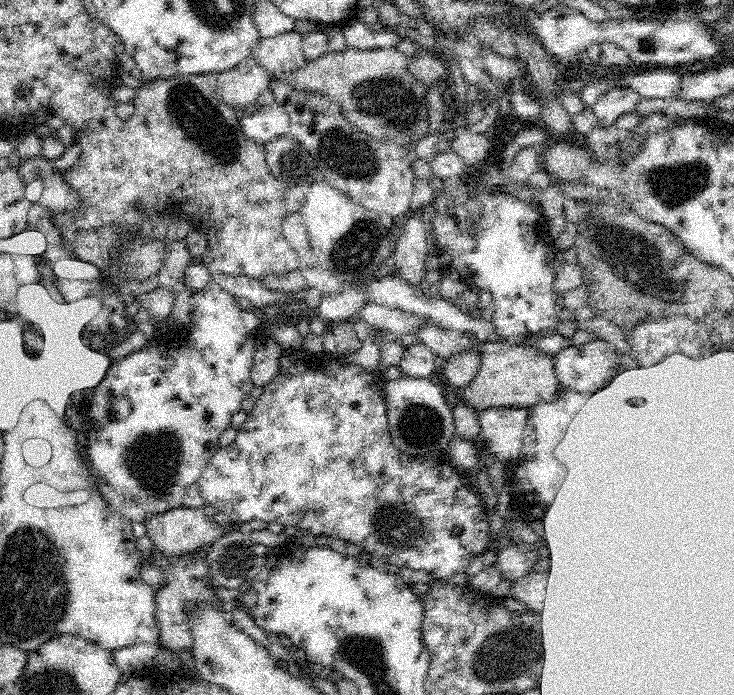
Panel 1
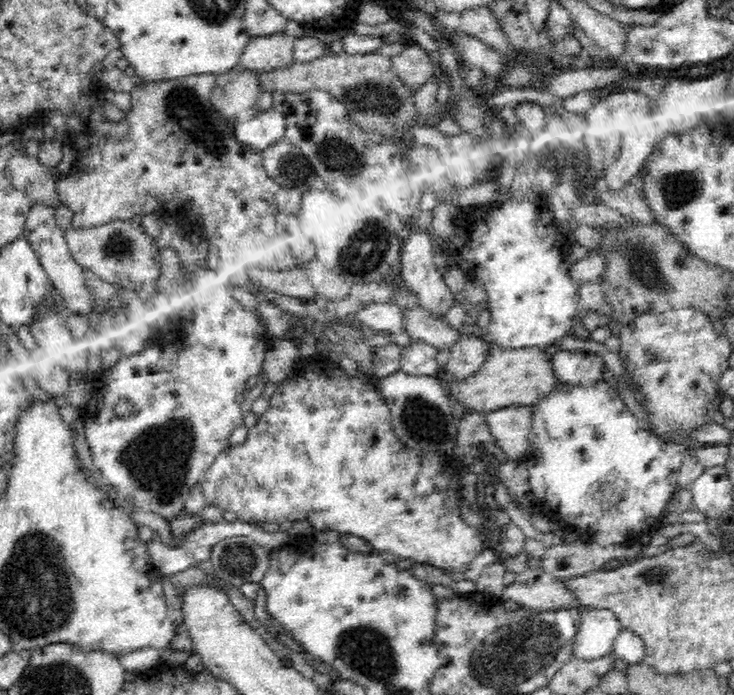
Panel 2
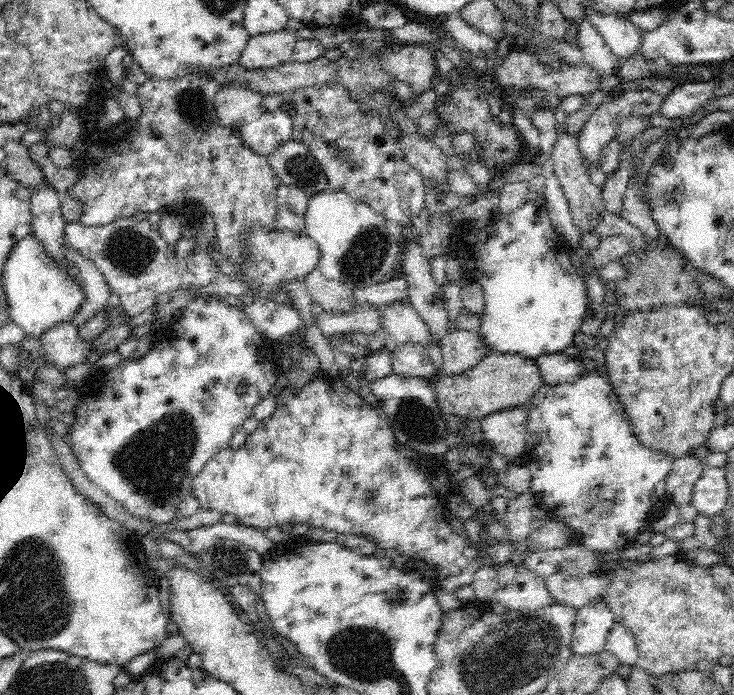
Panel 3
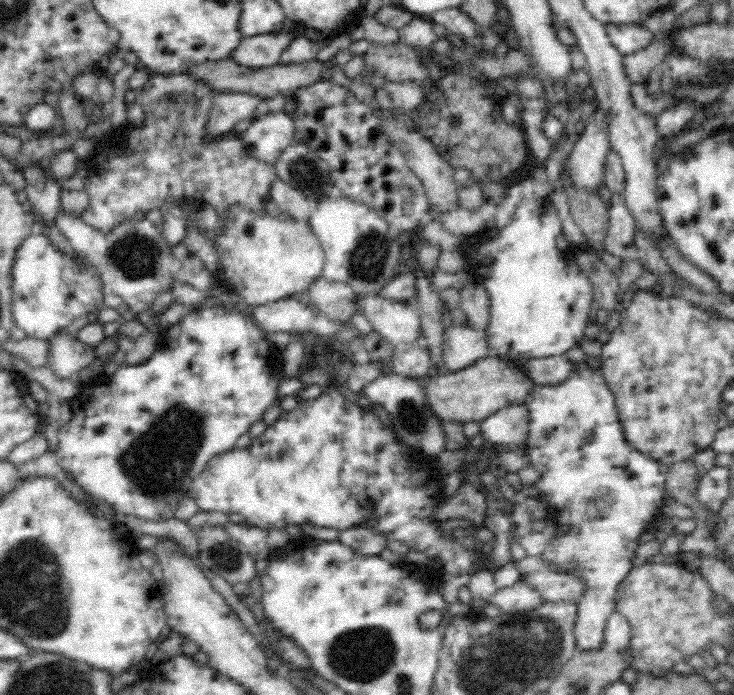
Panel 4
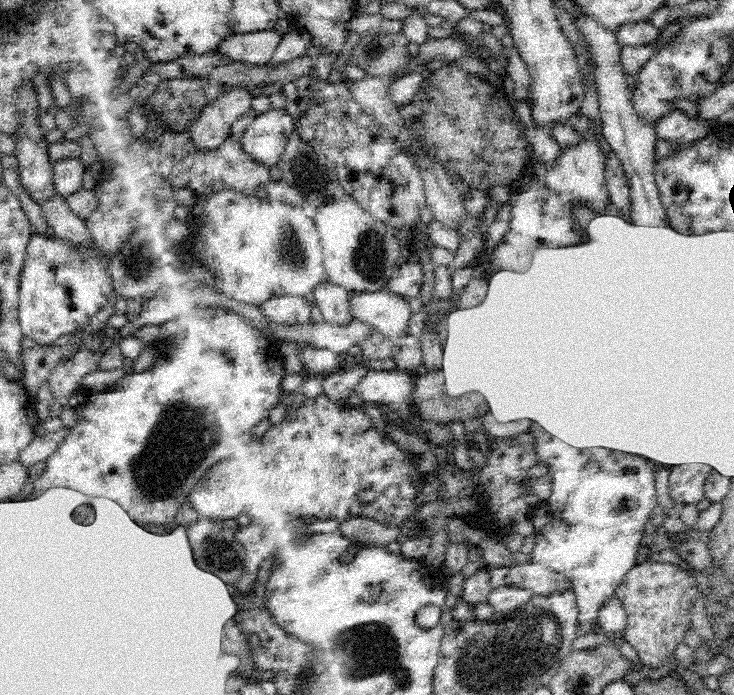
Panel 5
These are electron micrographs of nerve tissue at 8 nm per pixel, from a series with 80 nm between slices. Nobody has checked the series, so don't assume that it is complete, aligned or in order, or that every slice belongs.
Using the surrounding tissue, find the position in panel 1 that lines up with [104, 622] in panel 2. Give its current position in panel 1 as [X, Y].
[99, 624]

